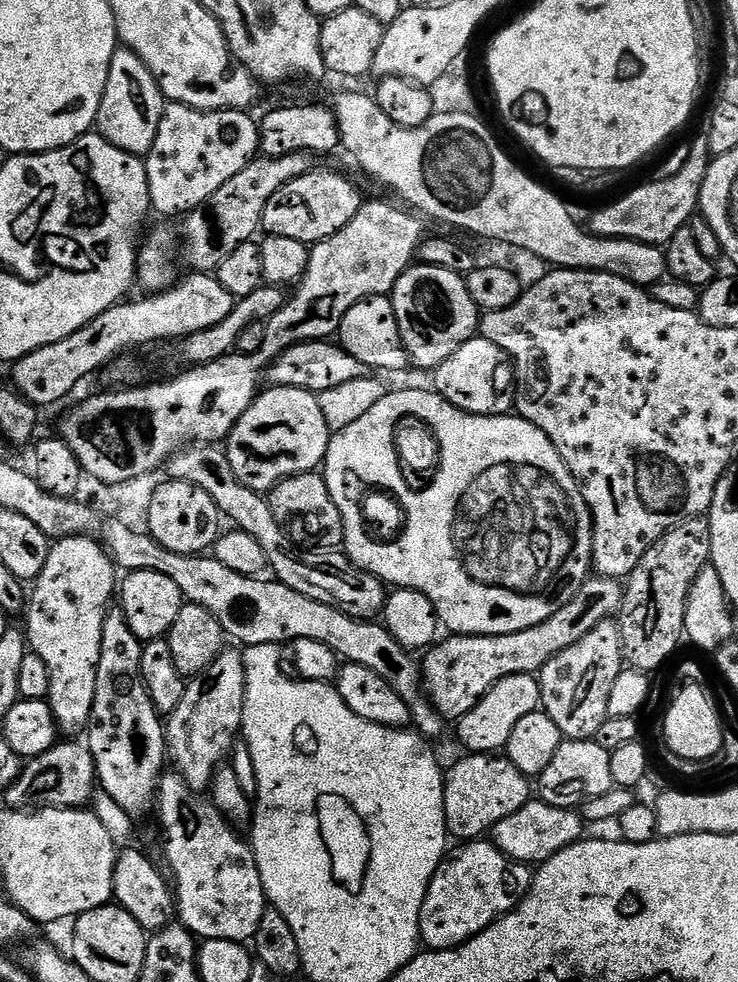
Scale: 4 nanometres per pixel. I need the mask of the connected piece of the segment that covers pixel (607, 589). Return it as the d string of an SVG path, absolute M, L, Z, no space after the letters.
M593 575L584 581L582 590L578 590L578 594L574 594L574 598L570 598L570 602L566 602L566 606L562 606L558 614L546 618L546 622L538 622L538 626L530 626L530 630L497 636L452 634L447 637L449 640L441 639L423 653L422 687L428 703L440 715L441 720L459 722L466 713L474 710L476 703L494 685L502 682L502 678L510 678L510 674L530 676L539 673L546 662L566 650L566 646L574 646L574 642L590 634L594 626L615 617L623 600L621 581Z

